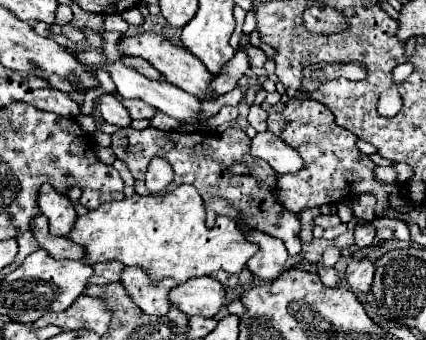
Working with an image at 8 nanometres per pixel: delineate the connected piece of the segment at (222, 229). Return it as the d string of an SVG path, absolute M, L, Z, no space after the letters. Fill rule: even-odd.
M181 184L177 190L165 192L165 194L155 194L155 196L135 194L119 202L105 202L97 210L89 210L85 216L79 216L69 238L87 248L87 258L85 258L87 264L119 260L125 266L141 266L143 270L149 272L153 282L159 282L161 278L171 276L175 278L177 284L183 284L193 276L207 276L207 274L211 276L211 274L217 274L219 270L225 270L229 274L239 274L259 246L249 242L245 234L239 230L237 222L231 218L217 216L213 228L209 228L205 220L207 220L205 204L199 192L191 184Z

